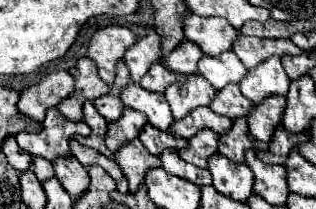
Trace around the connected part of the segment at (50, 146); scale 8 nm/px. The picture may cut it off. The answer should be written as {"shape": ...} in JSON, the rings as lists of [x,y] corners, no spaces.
{"shape":[[[56,108],[48,110],[42,126],[44,128],[40,132],[40,138],[20,138],[16,134],[16,140],[24,152],[46,158],[48,162],[54,162],[56,158],[70,158],[72,156],[70,146],[68,146],[70,138],[90,134],[90,128],[84,122],[66,120]]]}

